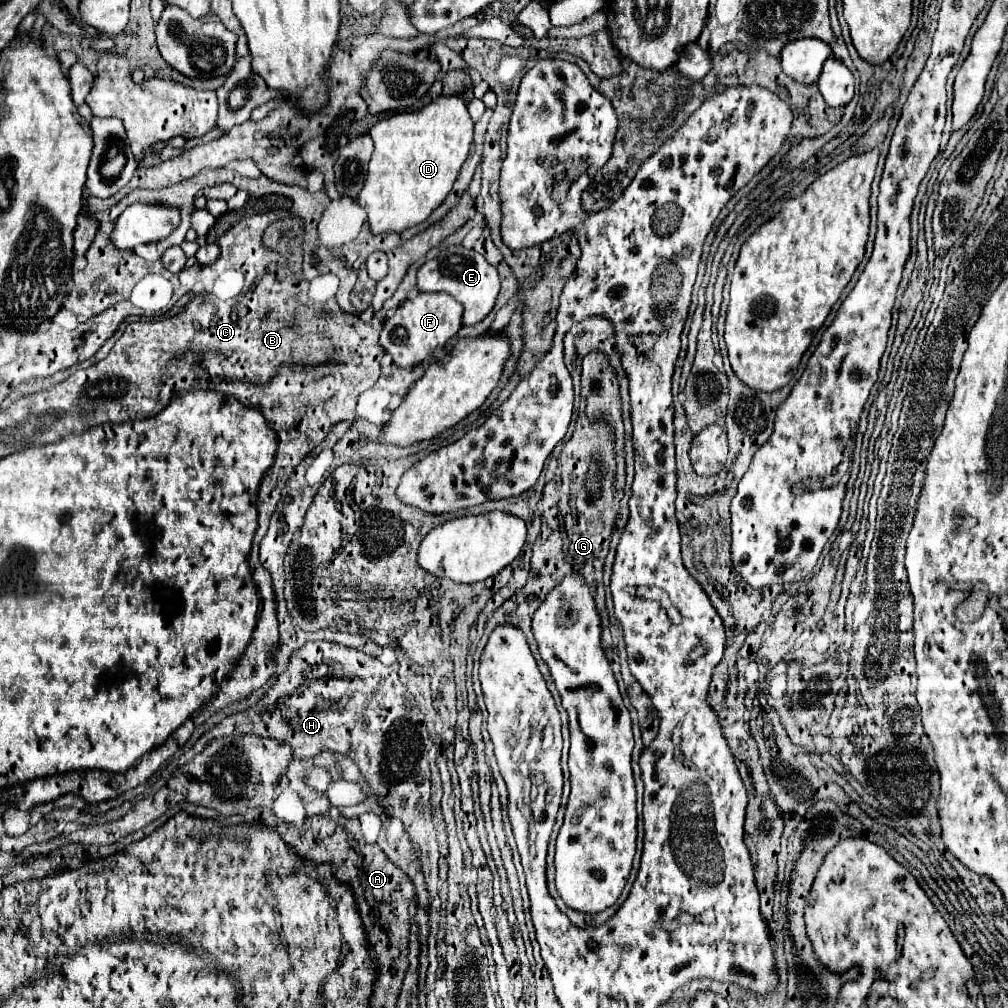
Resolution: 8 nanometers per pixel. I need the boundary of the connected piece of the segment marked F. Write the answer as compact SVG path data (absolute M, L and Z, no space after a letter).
M419 293L403 301L395 313L385 321L381 331L381 347L393 357L393 363L407 369L419 365L443 347L461 329L461 305L447 293Z

